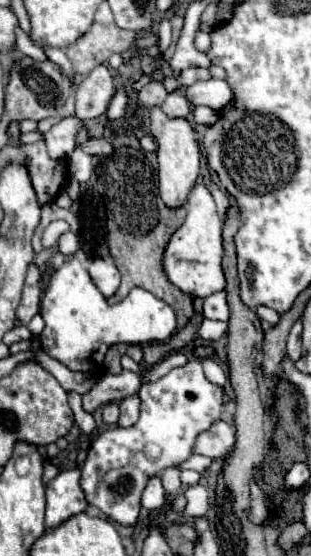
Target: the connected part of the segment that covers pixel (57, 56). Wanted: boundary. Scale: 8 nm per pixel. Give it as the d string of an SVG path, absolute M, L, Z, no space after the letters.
M44 49L48 55L50 55L50 59L54 61L54 63L58 63L64 71L66 71L66 75L70 77L70 81L72 81L72 87L74 87L74 79L72 79L72 65L70 65L70 61L68 61L68 57L64 55L64 51L62 49Z

